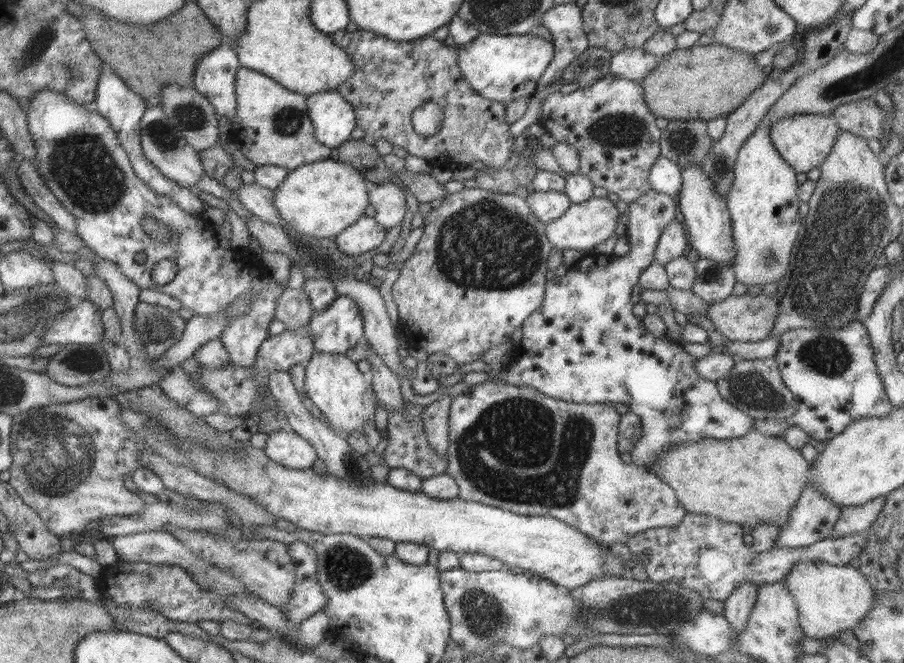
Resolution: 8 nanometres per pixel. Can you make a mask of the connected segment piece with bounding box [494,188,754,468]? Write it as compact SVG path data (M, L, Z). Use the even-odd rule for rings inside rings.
M649 189L647 192L640 194L634 201L628 203L627 210L627 224L625 226L624 236L627 239L629 250L624 255L618 256L613 253L597 253L590 252L581 257L575 264L568 267L563 276L553 276L545 284L544 295L541 304L521 323L521 337L519 341L514 343L514 356L513 358L497 372L496 379L498 382L505 384L512 384L513 386L529 386L535 390L542 392L549 398L556 398L557 400L564 400L565 402L573 402L575 404L595 404L602 402L610 402L616 404L617 402L623 403L628 406L629 411L633 412L639 417L642 431L640 437L636 440L633 450L630 452L632 463L640 467L649 466L655 457L662 455L666 448L678 445L679 443L689 441L695 442L699 439L709 437L717 440L725 440L730 438L737 438L743 436L753 428L752 417L747 416L743 410L731 406L719 396L713 380L703 380L696 375L693 370L693 363L695 357L689 355L683 350L682 344L671 342L671 339L664 336L653 336L649 334L641 324L640 318L634 317L631 312L633 306L630 305L629 297L633 285L637 283L639 273L645 268L652 260L654 250L656 247L657 239L661 231L670 223L673 218L678 218L677 212L678 205L676 204L676 197L663 194L662 192L655 192Z

